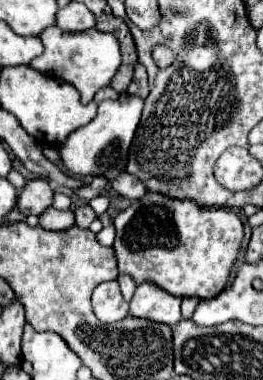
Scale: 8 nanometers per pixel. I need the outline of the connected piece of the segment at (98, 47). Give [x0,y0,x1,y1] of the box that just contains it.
[31,27,121,103]

